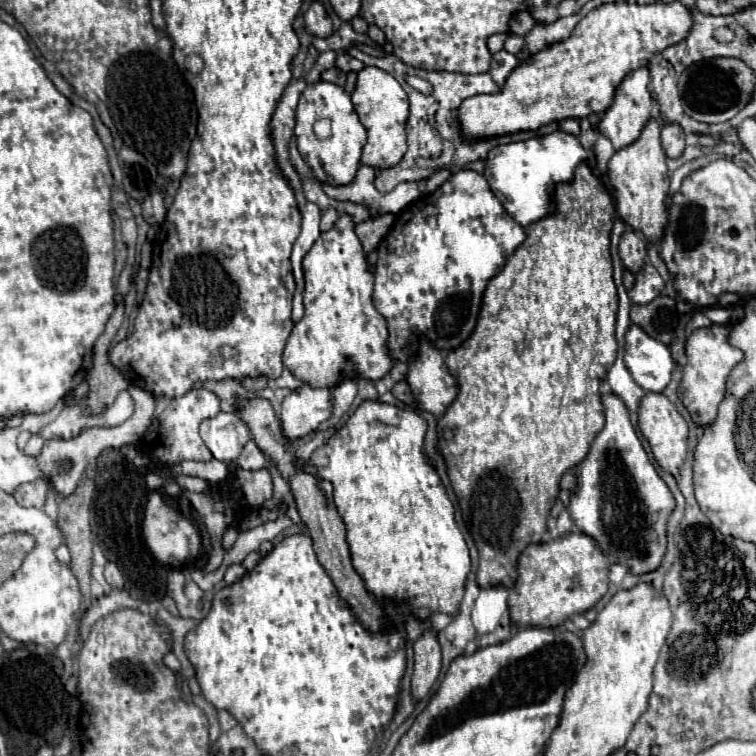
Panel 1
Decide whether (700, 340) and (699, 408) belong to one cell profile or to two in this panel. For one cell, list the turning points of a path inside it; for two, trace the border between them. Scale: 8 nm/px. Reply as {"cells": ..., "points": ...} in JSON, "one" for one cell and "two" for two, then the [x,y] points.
{"cells":"one","points":[[710,386],[700,395]]}

